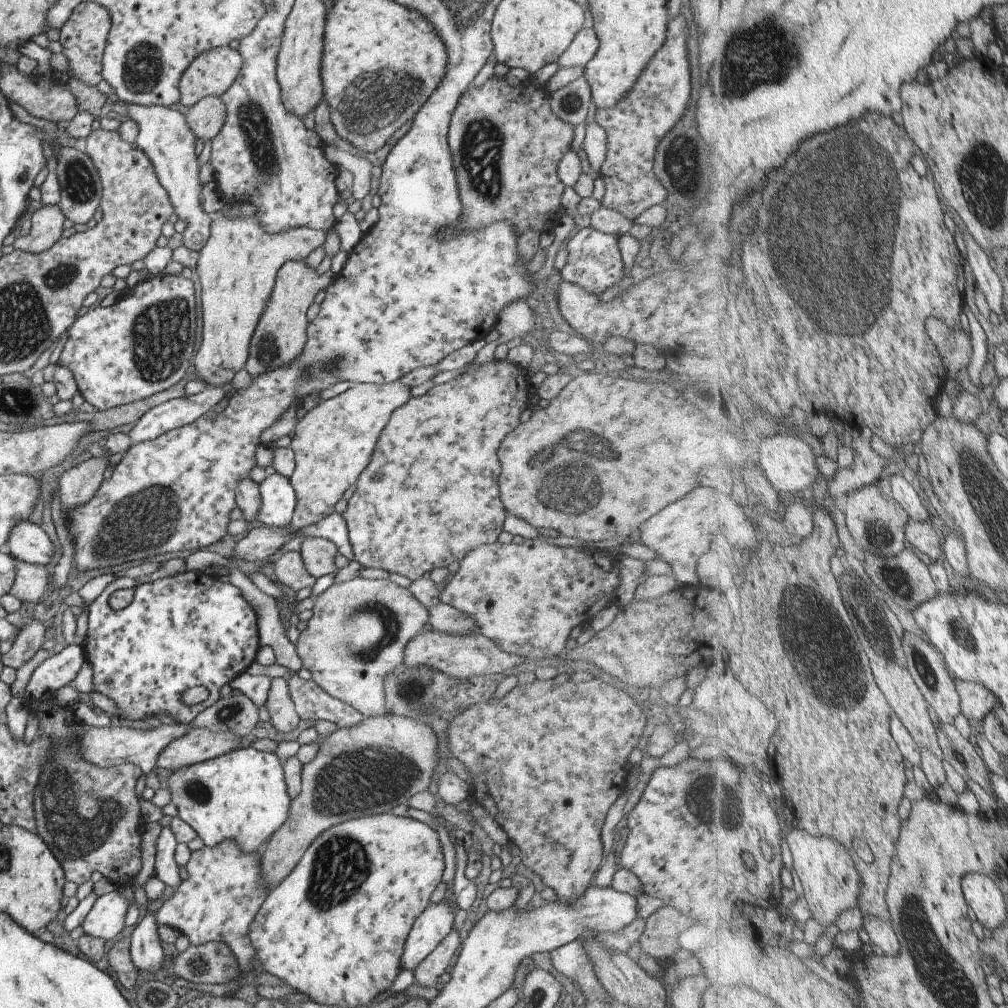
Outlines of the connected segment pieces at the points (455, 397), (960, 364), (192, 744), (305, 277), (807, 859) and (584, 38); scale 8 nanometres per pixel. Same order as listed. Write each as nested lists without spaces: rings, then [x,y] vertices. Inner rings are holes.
[[[493,359],[482,364],[471,362],[470,368],[466,372],[460,373],[448,382],[434,385],[421,396],[409,397],[405,404],[393,410],[389,422],[385,424],[385,428],[377,438],[375,450],[371,452],[371,458],[369,458],[369,464],[359,472],[355,481],[355,491],[347,500],[345,511],[340,514],[345,520],[351,552],[353,552],[353,558],[357,564],[361,568],[381,568],[389,574],[401,574],[413,582],[424,572],[431,572],[436,568],[447,568],[452,562],[461,562],[463,556],[477,546],[493,544],[497,540],[497,536],[503,531],[503,520],[507,516],[506,510],[497,498],[497,476],[499,476],[501,466],[499,466],[495,452],[497,452],[499,442],[503,440],[505,434],[511,432],[520,423],[519,414],[529,406],[529,398],[530,386],[524,371],[519,366],[506,362],[505,359]]]
[[[929,318],[928,330],[937,350],[940,350],[947,376],[957,380],[957,373],[960,369],[966,371],[973,354],[970,333],[966,334],[962,328],[949,328],[937,318]]]
[[[190,727],[183,736],[164,746],[155,767],[175,772],[183,766],[193,766],[237,749],[241,739],[233,732],[209,732],[205,728]]]
[[[289,260],[277,270],[267,306],[263,314],[259,316],[259,322],[255,325],[255,330],[251,335],[247,360],[243,366],[252,378],[273,368],[279,368],[283,364],[289,364],[301,354],[306,343],[308,325],[305,312],[309,304],[313,302],[315,294],[319,290],[325,290],[334,279],[335,275],[331,272],[317,275],[317,272],[303,261],[291,262]]]
[[[798,826],[787,835],[786,840],[813,919],[827,926],[835,924],[839,914],[849,908],[860,910],[857,897],[861,896],[861,876],[847,846],[830,836],[811,835]]]
[[[591,26],[581,27],[569,46],[557,58],[558,68],[584,67],[585,63],[595,54],[598,40]]]

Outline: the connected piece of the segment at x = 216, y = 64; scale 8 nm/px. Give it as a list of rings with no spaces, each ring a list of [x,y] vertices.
[[[215,47],[193,58],[178,82],[179,102],[191,108],[203,97],[221,96],[242,67],[240,52],[235,48]]]

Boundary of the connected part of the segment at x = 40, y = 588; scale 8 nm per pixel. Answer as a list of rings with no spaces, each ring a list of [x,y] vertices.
[[[16,562],[11,594],[19,602],[38,602],[50,582],[50,572],[38,564]]]

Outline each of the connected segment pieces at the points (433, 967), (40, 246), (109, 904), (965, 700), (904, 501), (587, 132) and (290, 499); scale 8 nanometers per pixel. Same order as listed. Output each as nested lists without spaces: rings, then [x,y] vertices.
[[[451,928],[451,932],[445,936],[439,944],[415,966],[413,970],[414,983],[421,987],[433,987],[440,975],[447,972],[451,958],[456,956],[455,951],[460,948],[458,932]]]
[[[42,205],[31,214],[28,234],[16,238],[12,246],[29,254],[41,254],[61,238],[63,222],[65,216],[57,205]]]
[[[111,891],[98,896],[79,924],[83,934],[104,941],[115,938],[124,927],[125,909],[129,908],[129,904],[131,900],[119,892]]]
[[[956,678],[956,684],[962,700],[962,712],[967,719],[973,719],[981,724],[995,706],[1000,704],[993,691],[979,682]]]
[[[900,474],[890,475],[892,496],[901,503],[901,506],[909,512],[916,521],[927,521],[930,518],[929,510],[925,508],[923,500],[920,500],[920,490],[909,480]]]
[[[595,119],[584,126],[584,138],[580,148],[589,161],[588,175],[595,180],[600,176],[600,168],[606,158],[606,134]]]
[[[273,473],[256,485],[261,498],[261,506],[254,519],[256,524],[271,527],[287,525],[295,506],[295,492],[287,478]]]

